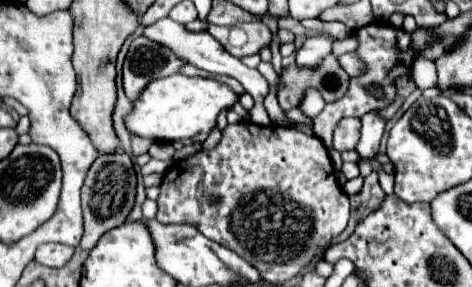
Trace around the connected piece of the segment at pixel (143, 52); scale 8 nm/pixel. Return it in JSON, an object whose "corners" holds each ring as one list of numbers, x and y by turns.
{"corners":[[146,37,134,39,122,69,122,85,126,97,134,101,140,91,150,83,150,79,174,75,182,65,184,61,180,61,170,49]]}

